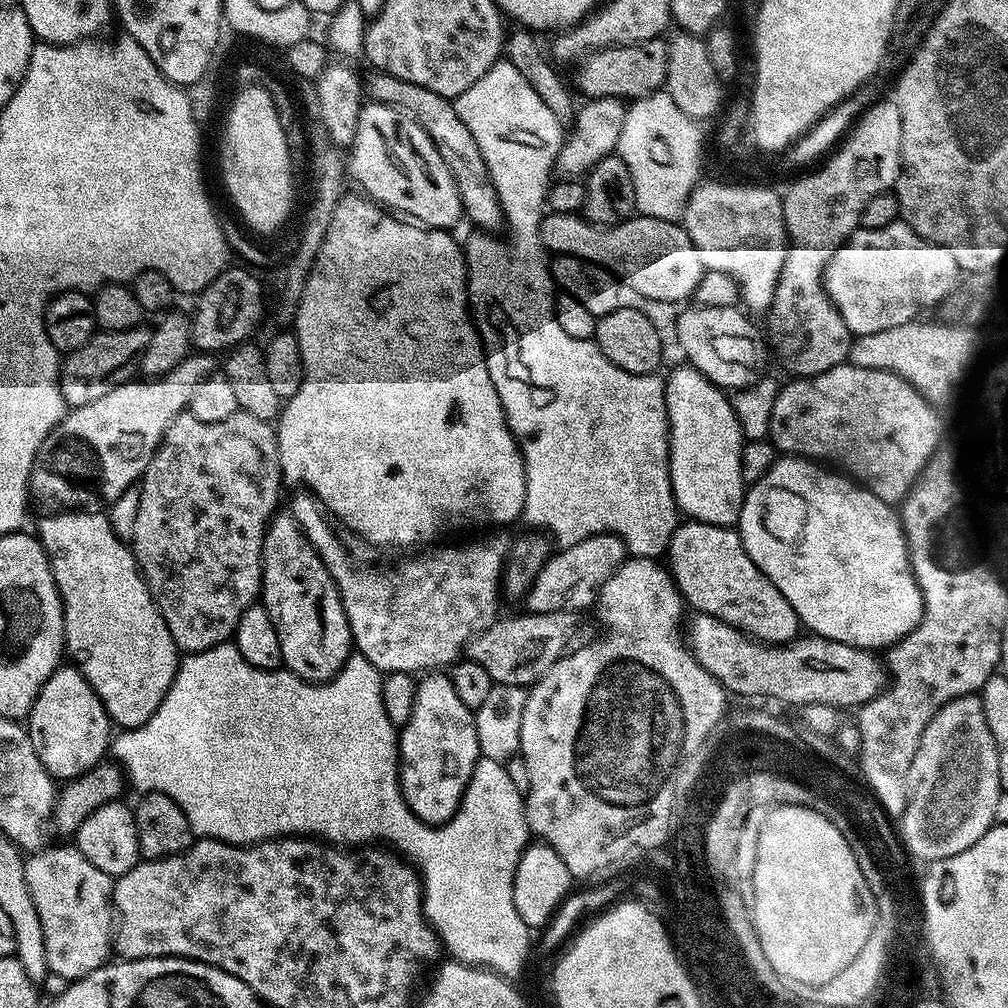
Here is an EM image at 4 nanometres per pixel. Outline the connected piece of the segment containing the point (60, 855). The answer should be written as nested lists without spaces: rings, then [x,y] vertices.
[[[49,846],[31,853],[24,861],[24,873],[42,921],[48,971],[71,982],[109,963],[114,948],[113,877],[102,874],[75,846]]]

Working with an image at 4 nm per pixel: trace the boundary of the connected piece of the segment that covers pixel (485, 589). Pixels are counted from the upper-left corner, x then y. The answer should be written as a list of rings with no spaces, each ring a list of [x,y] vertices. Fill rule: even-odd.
[[[307,490],[297,493],[292,500],[290,513],[309,540],[310,546],[319,554],[330,578],[336,583],[341,604],[349,620],[355,651],[365,656],[380,673],[424,674],[429,670],[443,669],[440,668],[443,664],[451,665],[465,651],[468,641],[481,628],[490,627],[492,621],[497,619],[496,603],[502,600],[504,561],[510,547],[507,539],[504,541],[500,536],[492,536],[489,540],[464,544],[461,548],[433,547],[429,556],[412,556],[393,568],[367,568],[364,564],[356,564],[355,558],[344,549],[344,544],[340,541],[341,533],[334,527],[323,504]]]

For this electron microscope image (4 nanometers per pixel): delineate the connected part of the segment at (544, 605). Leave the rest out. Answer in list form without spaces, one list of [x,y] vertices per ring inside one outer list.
[[[611,534],[591,536],[582,542],[569,544],[556,551],[549,555],[548,561],[542,566],[542,570],[538,570],[534,582],[528,588],[527,611],[541,612],[542,614],[550,614],[551,612],[575,612],[580,614],[583,613],[583,608],[591,609],[596,603],[596,596],[606,582],[606,578],[610,578],[610,574],[614,574],[614,570],[618,570],[618,566],[624,563],[626,559],[624,544],[618,536]]]

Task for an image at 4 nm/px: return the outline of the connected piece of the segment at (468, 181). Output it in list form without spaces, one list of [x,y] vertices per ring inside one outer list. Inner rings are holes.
[[[373,71],[371,75],[372,77],[369,80],[367,77],[366,80],[367,99],[373,104],[385,104],[408,113],[412,119],[420,123],[422,130],[426,130],[458,186],[464,216],[472,219],[480,230],[496,230],[492,228],[501,227],[504,224],[504,211],[498,202],[498,194],[494,190],[490,174],[486,170],[482,150],[478,150],[478,142],[474,142],[474,134],[470,134],[466,122],[458,118],[455,103],[442,98],[442,94],[434,94],[434,90],[426,90],[426,86],[402,82],[402,78],[394,78],[394,74]]]

